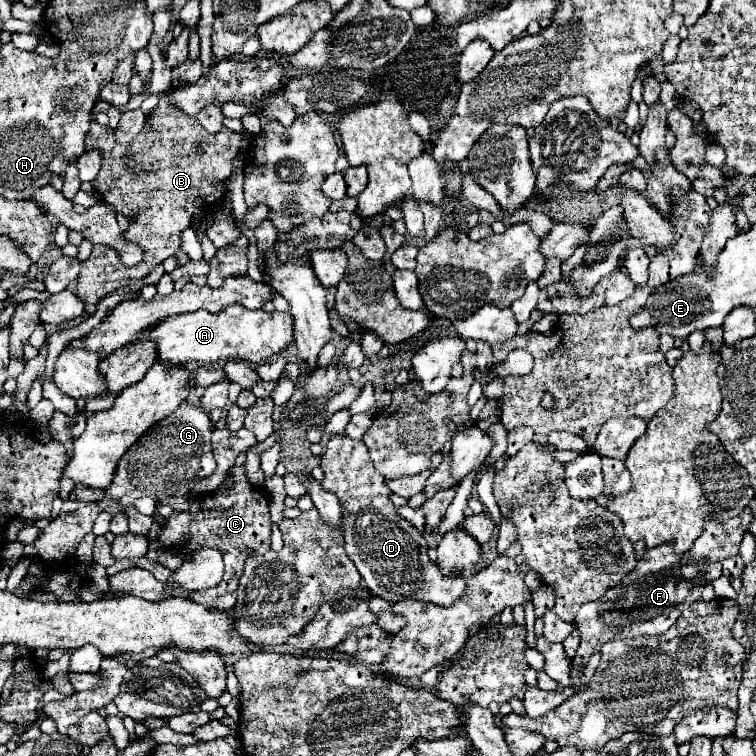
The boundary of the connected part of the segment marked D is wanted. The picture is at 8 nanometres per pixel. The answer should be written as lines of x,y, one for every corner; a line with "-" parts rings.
344,434
334,436
320,462
324,468
322,488
336,494
344,506
346,554
356,564
370,592
388,602
412,598
450,608
464,594
466,582
460,572
444,576
428,558
424,536
396,514
396,506
388,500
392,490
384,484
384,476
376,472
366,444

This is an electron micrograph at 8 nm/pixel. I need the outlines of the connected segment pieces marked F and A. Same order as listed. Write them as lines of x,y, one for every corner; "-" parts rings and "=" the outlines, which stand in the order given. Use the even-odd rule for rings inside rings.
746,506
738,516
730,518
724,524
708,520
704,524
702,536
684,556
672,556
672,548
668,548
668,544
660,544
652,550
646,550
642,560
638,560
636,568
628,576
624,576
624,580
620,580
616,588
610,588
604,598
584,604
574,620
574,626
580,632
580,646
576,650
576,656
572,658
570,670
574,692
584,692
584,688
588,688
588,684
582,682
582,676
586,662
598,646
612,640
626,640
644,634
662,634
692,602
700,600
702,588
722,574
722,562
738,554
742,536
744,532
748,532
752,520
754,516
750,506
-
684,576
690,576
690,582
=
228,306
218,314
196,310
158,322
150,332
150,338
156,342
158,360
178,364
220,364
220,368
228,360
240,360
248,366
256,366
272,362
274,356
284,352
294,342
294,318
290,312
248,310
244,306

